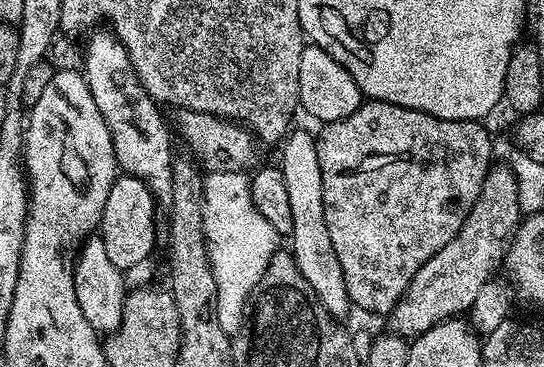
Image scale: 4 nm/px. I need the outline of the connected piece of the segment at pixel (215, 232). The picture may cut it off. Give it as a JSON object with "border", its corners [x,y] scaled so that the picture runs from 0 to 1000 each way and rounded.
{"border":[[[395,463],[375,477],[369,520],[377,673],[399,777],[399,869],[423,916],[443,902],[463,796],[513,678],[513,640],[461,545],[458,488],[450,469]]]}

